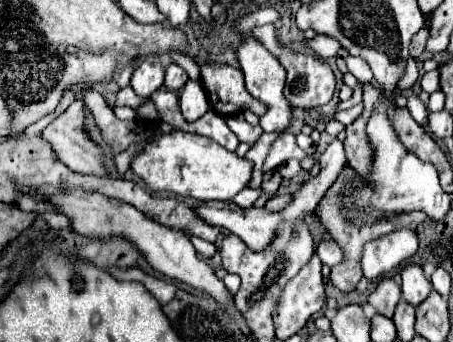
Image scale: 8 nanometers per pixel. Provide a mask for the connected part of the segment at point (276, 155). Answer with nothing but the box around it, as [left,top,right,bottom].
[262,133,306,171]

